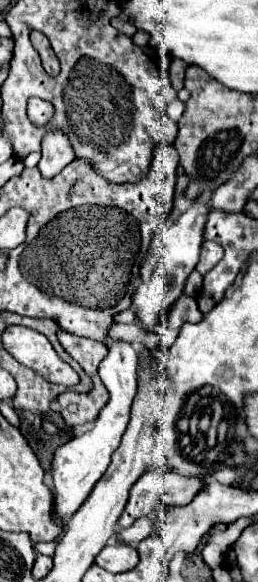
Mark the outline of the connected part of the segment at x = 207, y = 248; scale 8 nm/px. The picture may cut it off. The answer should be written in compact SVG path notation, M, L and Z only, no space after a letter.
M203 242L201 246L201 260L197 264L199 274L207 274L219 260L223 258L223 248L217 242Z

